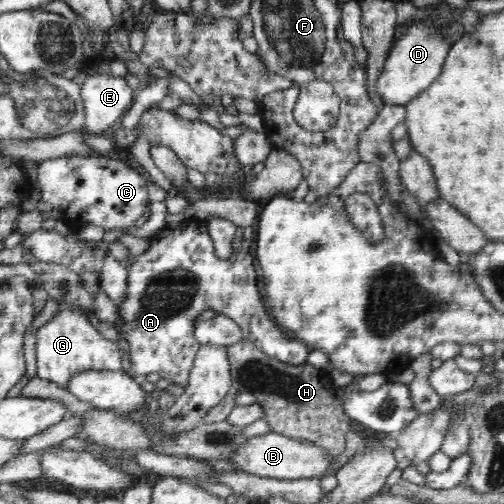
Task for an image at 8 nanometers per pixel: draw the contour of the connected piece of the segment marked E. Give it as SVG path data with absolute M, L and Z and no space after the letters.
M101 73L87 76L81 84L85 110L83 131L106 136L120 125L124 114L134 102L135 94L124 77Z

